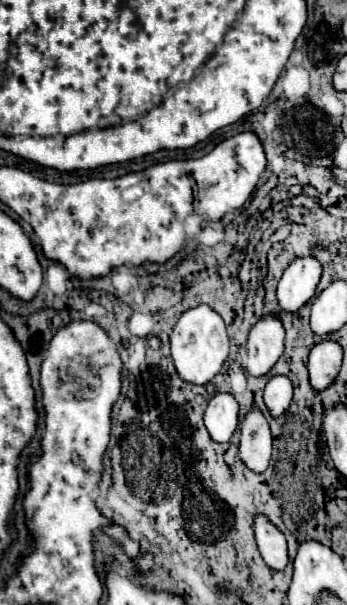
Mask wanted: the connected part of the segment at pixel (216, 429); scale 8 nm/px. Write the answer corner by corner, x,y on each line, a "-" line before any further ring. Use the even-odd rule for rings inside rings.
216,394
204,414
204,426
212,440
230,442
238,428
238,402
232,394

